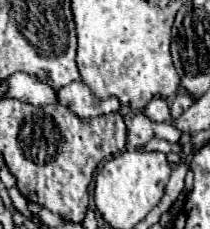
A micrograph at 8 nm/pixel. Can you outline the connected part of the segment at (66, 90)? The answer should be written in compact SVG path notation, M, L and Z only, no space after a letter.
M72 81L70 85L62 87L62 89L58 91L58 103L66 105L72 113L76 113L76 115L82 117L82 119L117 112L121 106L115 97L104 101L96 99L96 97L90 93L88 85L84 85L82 81Z

